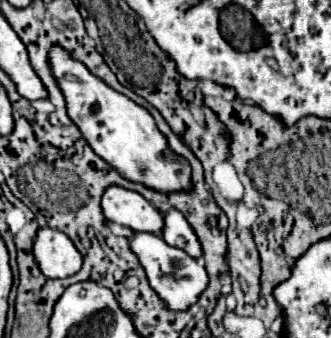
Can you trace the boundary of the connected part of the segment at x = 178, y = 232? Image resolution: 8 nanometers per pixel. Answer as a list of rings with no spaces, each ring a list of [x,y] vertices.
[[[170,210],[164,216],[164,236],[162,238],[170,246],[176,246],[176,248],[182,248],[184,252],[188,252],[192,258],[202,256],[202,246],[198,242],[194,228],[190,228],[188,220],[178,210]]]

